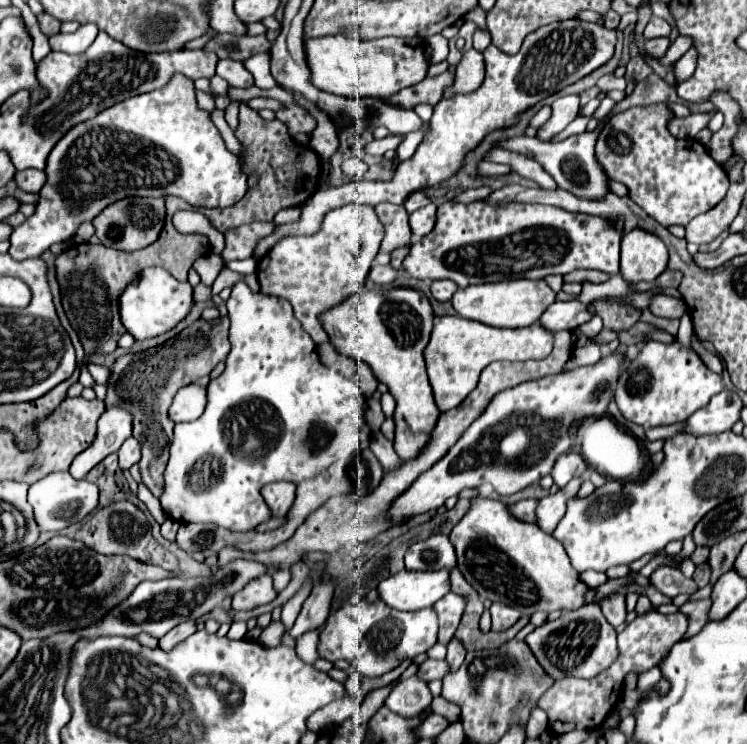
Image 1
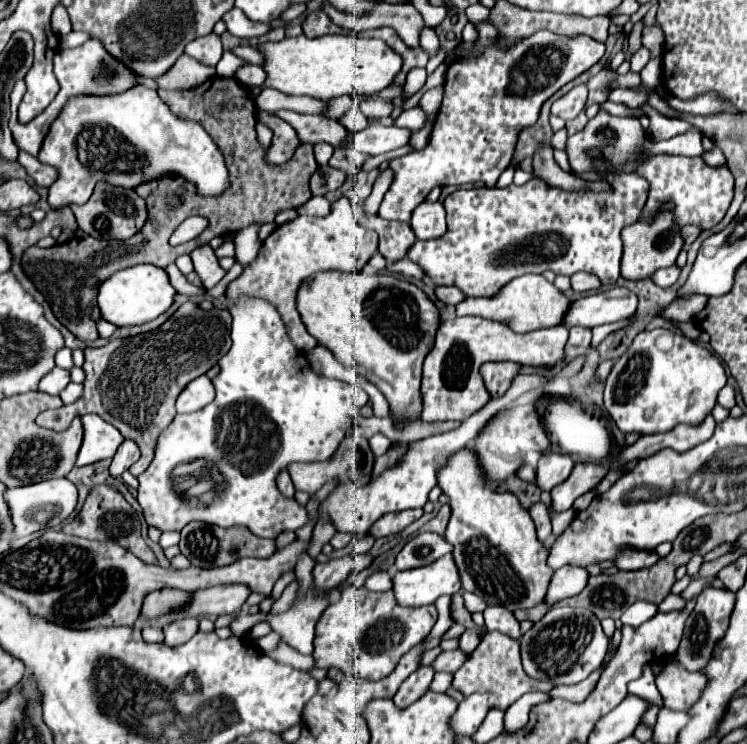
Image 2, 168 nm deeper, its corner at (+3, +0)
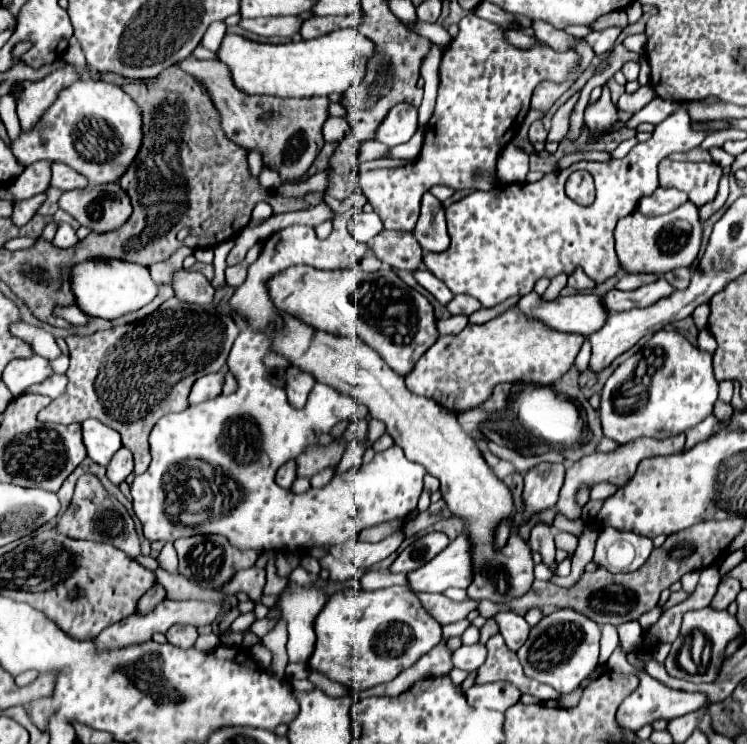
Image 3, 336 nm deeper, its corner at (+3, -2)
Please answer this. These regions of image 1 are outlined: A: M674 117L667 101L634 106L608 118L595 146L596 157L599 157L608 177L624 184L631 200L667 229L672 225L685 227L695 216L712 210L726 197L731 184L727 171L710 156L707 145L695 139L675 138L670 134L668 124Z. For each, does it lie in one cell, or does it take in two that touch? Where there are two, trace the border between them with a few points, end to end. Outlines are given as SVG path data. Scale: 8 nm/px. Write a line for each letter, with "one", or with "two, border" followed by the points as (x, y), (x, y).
A: one

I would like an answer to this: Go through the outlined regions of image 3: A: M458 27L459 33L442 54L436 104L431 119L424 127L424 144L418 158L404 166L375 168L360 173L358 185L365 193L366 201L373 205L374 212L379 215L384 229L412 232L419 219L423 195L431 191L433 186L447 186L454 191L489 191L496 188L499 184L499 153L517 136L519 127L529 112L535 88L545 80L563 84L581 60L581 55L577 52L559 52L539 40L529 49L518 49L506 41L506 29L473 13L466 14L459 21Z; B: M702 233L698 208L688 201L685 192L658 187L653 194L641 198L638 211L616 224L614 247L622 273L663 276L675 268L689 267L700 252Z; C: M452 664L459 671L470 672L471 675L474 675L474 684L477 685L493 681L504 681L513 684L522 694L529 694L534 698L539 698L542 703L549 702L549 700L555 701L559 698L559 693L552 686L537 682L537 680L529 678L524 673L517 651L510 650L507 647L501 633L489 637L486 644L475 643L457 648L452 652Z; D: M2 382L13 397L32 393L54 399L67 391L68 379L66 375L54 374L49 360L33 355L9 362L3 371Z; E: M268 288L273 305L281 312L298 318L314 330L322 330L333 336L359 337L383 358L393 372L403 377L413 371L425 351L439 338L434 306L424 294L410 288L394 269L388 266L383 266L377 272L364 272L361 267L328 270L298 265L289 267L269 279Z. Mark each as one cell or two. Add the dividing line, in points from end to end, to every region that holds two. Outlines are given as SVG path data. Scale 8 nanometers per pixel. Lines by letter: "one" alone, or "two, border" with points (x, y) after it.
A: one
B: two, border (687, 201), (685, 200), (671, 211), (658, 215), (650, 216), (638, 211)
C: two, border (484, 644), (487, 652), (484, 661), (475, 671), (474, 675)
D: two, border (54, 375), (32, 385), (26, 392)
E: one

